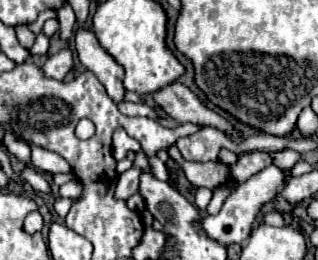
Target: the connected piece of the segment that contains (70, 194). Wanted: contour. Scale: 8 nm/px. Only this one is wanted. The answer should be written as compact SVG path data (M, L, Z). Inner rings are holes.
M78 180L65 183L59 188L59 195L60 194L63 194L63 196L61 196L62 198L78 198L82 194L82 185Z

